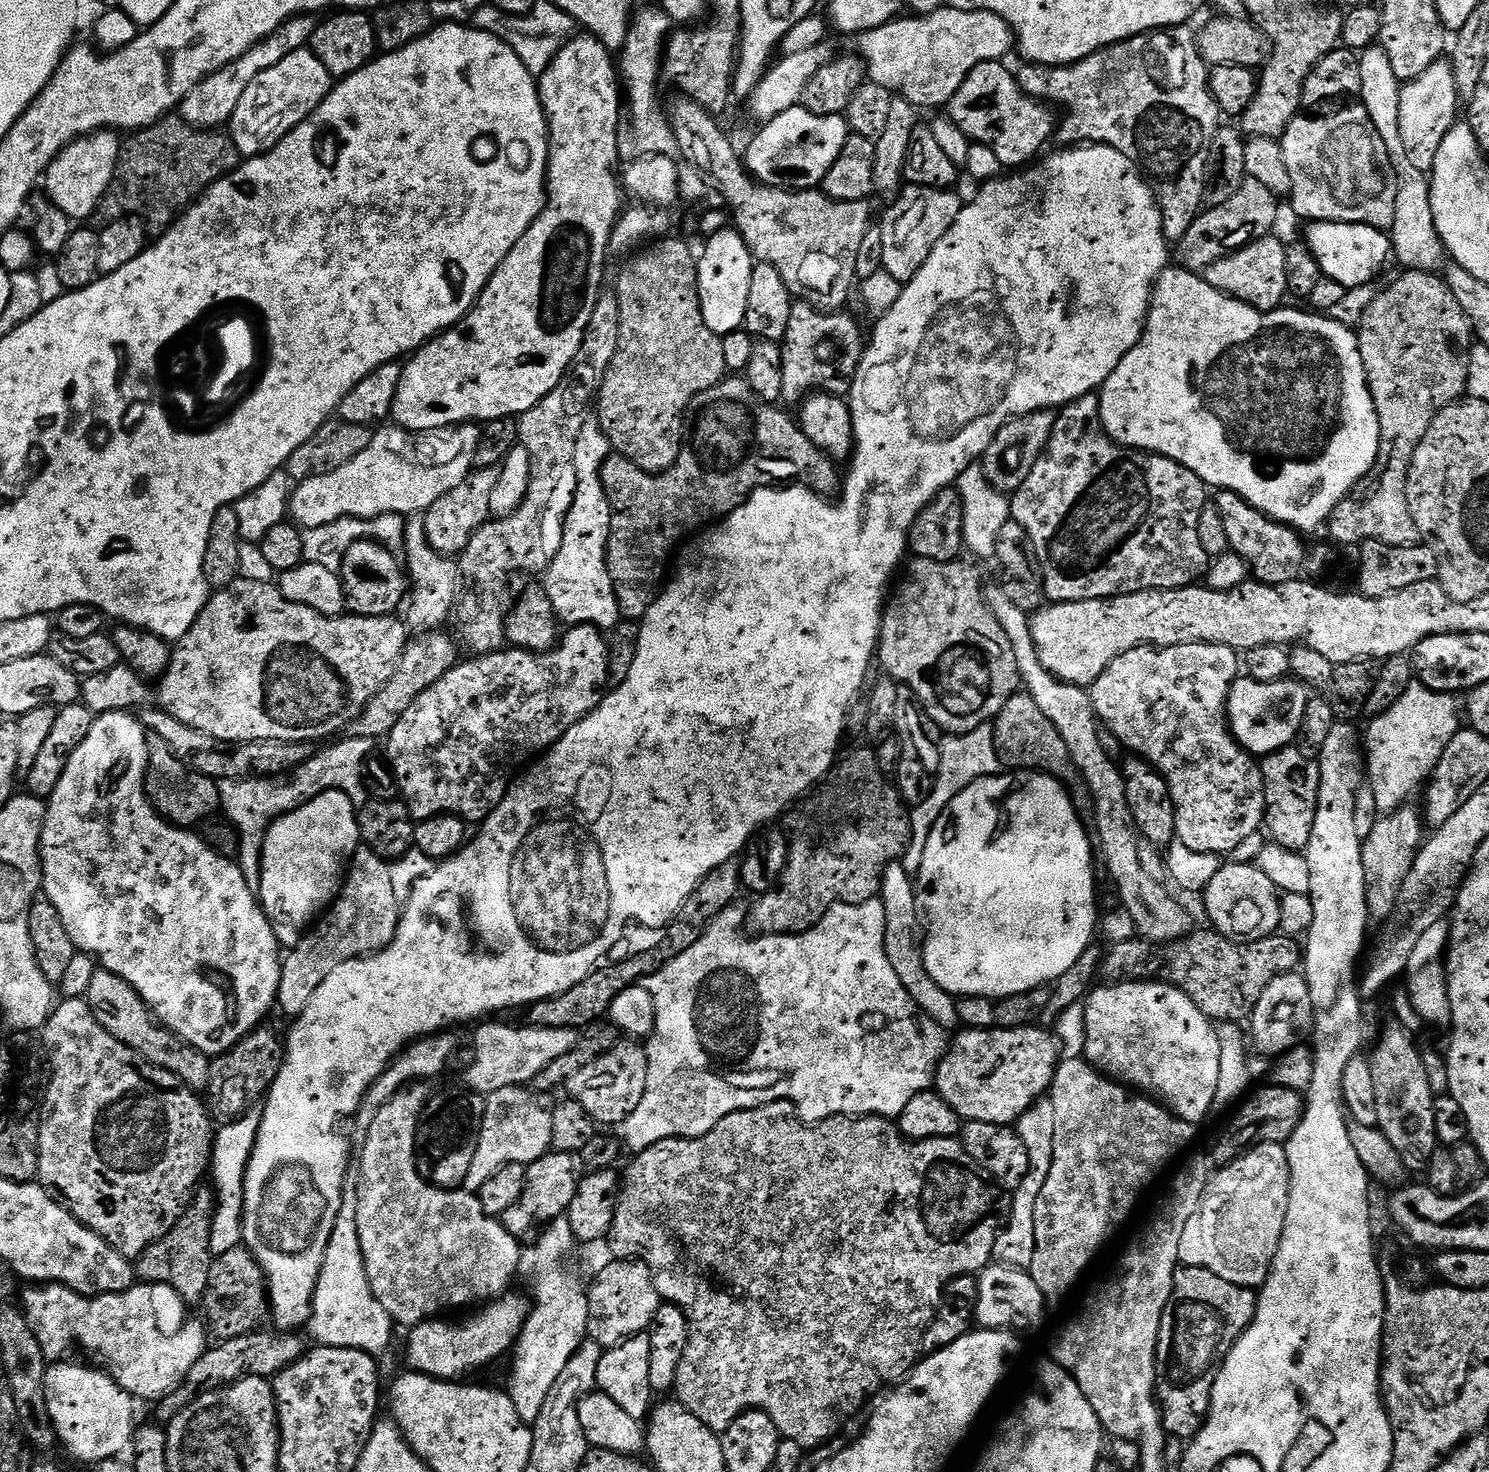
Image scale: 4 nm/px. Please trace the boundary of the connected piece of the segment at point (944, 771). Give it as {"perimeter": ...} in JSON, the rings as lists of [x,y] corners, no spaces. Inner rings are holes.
{"perimeter":[[[991,723],[980,724],[969,732],[945,735],[940,741],[940,765],[934,786],[928,797],[921,804],[915,805],[910,812],[912,818],[911,855],[918,858],[924,853],[934,822],[938,822],[944,809],[959,792],[964,788],[969,788],[975,780],[983,780],[986,776],[998,776],[1001,772],[1002,765],[994,746]]]}

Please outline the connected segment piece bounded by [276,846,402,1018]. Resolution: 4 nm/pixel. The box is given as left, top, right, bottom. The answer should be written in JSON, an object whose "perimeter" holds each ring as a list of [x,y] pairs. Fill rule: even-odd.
{"perimeter":[[[367,846],[356,849],[346,869],[340,895],[323,913],[319,923],[301,936],[298,946],[283,957],[276,1002],[279,1011],[284,1011],[288,1018],[298,1017],[306,1010],[314,990],[322,986],[326,974],[330,974],[334,966],[381,952],[392,941],[400,921],[402,903],[394,896],[390,874],[389,861],[374,854]]]}

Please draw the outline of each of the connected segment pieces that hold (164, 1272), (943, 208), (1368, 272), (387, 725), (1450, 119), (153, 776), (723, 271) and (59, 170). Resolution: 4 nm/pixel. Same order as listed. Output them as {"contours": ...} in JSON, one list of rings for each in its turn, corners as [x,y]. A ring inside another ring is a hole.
{"contours":[[[[208,1186],[201,1187],[175,1226],[162,1238],[158,1238],[158,1242],[151,1244],[141,1256],[135,1257],[137,1281],[146,1284],[165,1284],[183,1297],[185,1305],[199,1305],[210,1282],[210,1270],[214,1259],[210,1250],[213,1207],[213,1189]]],[[[908,186],[895,201],[896,204],[884,216],[884,225],[878,228],[883,271],[901,282],[913,280],[920,267],[930,258],[930,250],[938,246],[942,234],[954,226],[962,207],[957,193],[942,188],[917,188]]],[[[1333,220],[1312,222],[1307,225],[1307,228],[1306,243],[1318,262],[1321,273],[1334,282],[1342,282],[1342,286],[1346,289],[1360,287],[1376,280],[1389,267],[1388,258],[1390,260],[1393,255],[1393,247],[1387,231],[1371,228],[1369,224],[1339,224]]],[[[437,630],[434,632],[422,632],[415,638],[409,639],[406,650],[402,654],[402,662],[398,662],[398,670],[394,670],[394,678],[374,694],[372,701],[364,707],[364,713],[353,724],[348,725],[346,732],[349,737],[361,740],[379,741],[378,738],[387,738],[398,726],[398,718],[414,706],[418,694],[422,694],[438,678],[442,678],[461,659],[461,649],[457,641],[447,636],[447,631]],[[456,644],[457,648],[456,649]]],[[[1441,62],[1430,66],[1430,70],[1426,70],[1414,80],[1407,81],[1400,89],[1400,106],[1396,112],[1398,136],[1417,153],[1439,153],[1442,138],[1446,138],[1448,131],[1458,122],[1456,111],[1459,110],[1460,103],[1462,103],[1462,97],[1456,85],[1453,65]]],[[[148,732],[146,750],[148,772],[144,775],[144,790],[159,816],[164,817],[169,824],[175,824],[177,828],[192,830],[206,818],[221,811],[220,786],[217,781],[186,767],[174,754],[174,750],[166,746],[165,740],[158,738],[158,734]]],[[[725,230],[711,233],[707,237],[708,245],[704,253],[699,253],[696,269],[698,270],[698,294],[702,306],[702,318],[714,334],[723,338],[731,332],[739,332],[744,327],[746,318],[746,298],[750,298],[750,278],[754,257],[746,246],[740,233]]],[[[101,130],[81,136],[60,151],[44,173],[42,184],[48,196],[72,221],[87,221],[113,187],[118,176],[122,151],[122,140],[119,138],[121,139],[112,130]]]]}

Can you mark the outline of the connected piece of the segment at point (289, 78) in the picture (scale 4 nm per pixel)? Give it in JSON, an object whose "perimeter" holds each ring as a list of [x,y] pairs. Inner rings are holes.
{"perimeter":[[[299,48],[290,54],[290,58],[282,58],[278,66],[262,70],[262,74],[250,82],[246,94],[242,94],[242,102],[238,102],[238,110],[234,110],[230,121],[230,135],[241,157],[261,156],[263,152],[278,146],[286,134],[312,115],[333,87],[334,77],[308,48]]]}

